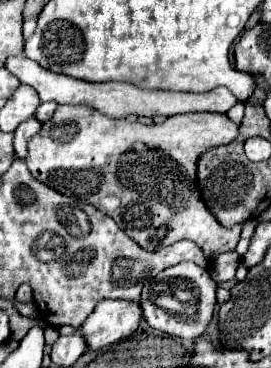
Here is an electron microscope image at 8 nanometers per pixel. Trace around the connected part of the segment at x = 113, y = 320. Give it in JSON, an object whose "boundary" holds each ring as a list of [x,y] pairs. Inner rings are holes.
{"boundary":[[[105,299],[97,303],[97,309],[93,309],[93,315],[83,325],[71,327],[71,333],[81,331],[89,349],[103,349],[127,339],[139,327],[139,319],[141,307],[137,301]]]}

